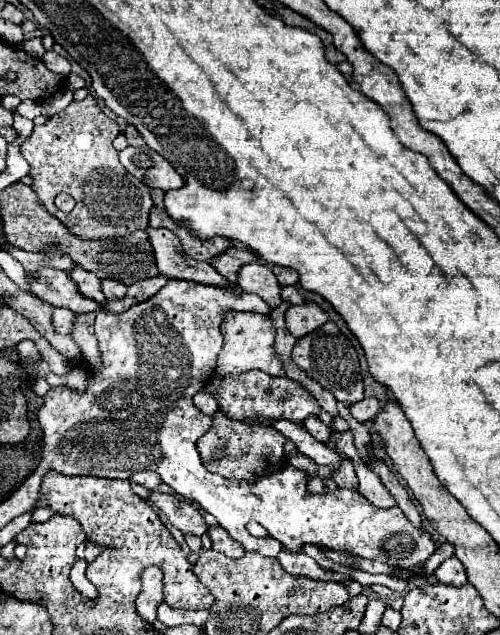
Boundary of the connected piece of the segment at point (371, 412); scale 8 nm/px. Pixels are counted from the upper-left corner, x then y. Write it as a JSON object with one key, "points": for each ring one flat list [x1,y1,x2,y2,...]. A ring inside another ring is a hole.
{"points":[[365,397,363,401,351,405,351,415,359,421,367,421,379,413,379,401,375,397]]}

